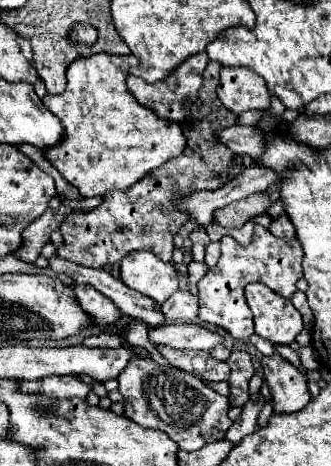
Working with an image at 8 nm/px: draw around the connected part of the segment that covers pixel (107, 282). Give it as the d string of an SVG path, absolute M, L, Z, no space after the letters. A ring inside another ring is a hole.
M53 255L49 259L49 269L57 275L69 275L73 277L75 283L89 283L101 293L105 293L115 305L129 317L137 317L145 321L149 327L157 327L165 323L165 315L161 313L161 305L151 301L149 297L143 297L141 293L129 289L123 285L123 281L115 279L111 273L105 269L87 269L81 265L73 265L67 259L61 259Z

